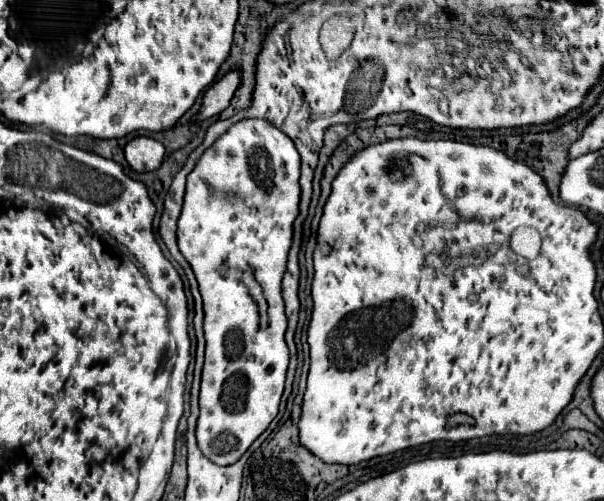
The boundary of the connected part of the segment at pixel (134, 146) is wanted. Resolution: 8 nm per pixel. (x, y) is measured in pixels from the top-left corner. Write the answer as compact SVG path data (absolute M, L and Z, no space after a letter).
M136 136L126 144L124 156L134 172L152 172L162 164L164 146L154 138Z

